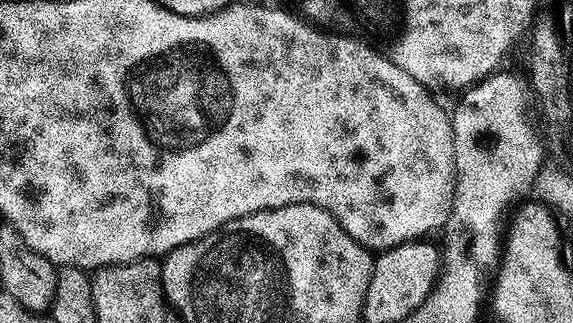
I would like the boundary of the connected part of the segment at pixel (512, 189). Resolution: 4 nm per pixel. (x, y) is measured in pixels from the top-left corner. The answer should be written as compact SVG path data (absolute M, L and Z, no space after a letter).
M497 70L479 83L472 84L459 96L460 104L450 111L456 150L456 200L452 203L450 228L452 227L452 235L456 241L464 238L464 231L471 220L492 221L493 216L497 216L503 209L511 212L515 206L513 204L516 202L519 204L525 198L523 195L533 190L540 167L546 160L545 140L538 127L536 132L536 127L528 116L528 110L531 107L533 110L534 107L534 96L530 90L529 80L525 76L523 79L512 71L504 70Z

